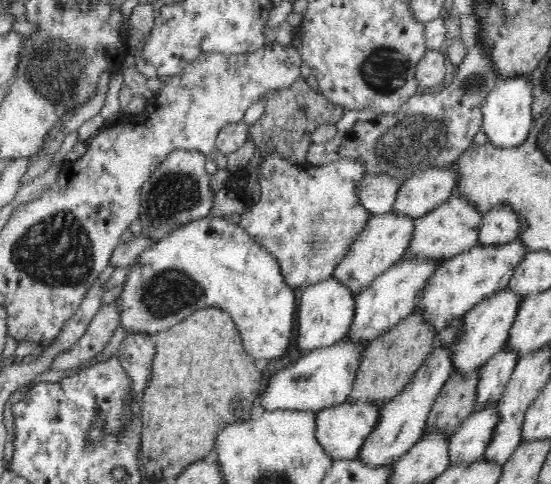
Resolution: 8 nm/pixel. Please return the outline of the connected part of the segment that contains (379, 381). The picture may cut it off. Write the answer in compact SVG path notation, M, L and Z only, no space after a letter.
M416 312L408 315L394 328L380 334L379 338L367 345L366 350L361 355L360 364L357 367L357 375L346 401L352 404L368 402L369 404L380 406L380 404L384 404L389 399L394 398L401 390L404 390L405 386L412 380L414 373L423 365L424 360L426 360L433 348L436 334L437 332L429 328L429 325L425 324Z

